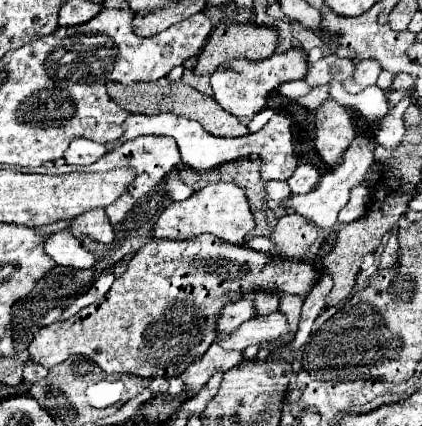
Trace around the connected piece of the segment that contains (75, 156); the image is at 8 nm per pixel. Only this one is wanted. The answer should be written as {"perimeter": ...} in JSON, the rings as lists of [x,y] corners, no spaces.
{"perimeter":[[[76,137],[70,141],[70,145],[64,153],[64,159],[66,159],[66,163],[74,163],[74,165],[88,165],[88,163],[98,161],[106,151],[108,149],[100,143],[94,143],[84,137]]]}

